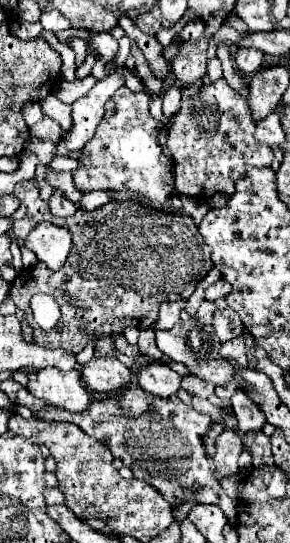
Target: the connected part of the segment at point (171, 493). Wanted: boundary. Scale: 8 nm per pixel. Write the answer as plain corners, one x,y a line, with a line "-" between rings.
126,387
126,391
120,395
94,401
84,413
68,413
58,407
50,407
50,411
40,415
40,419
68,421
78,425
84,433
104,443
114,457
122,459
124,465
132,469
136,479
144,479
156,491
160,491
168,503
172,503
174,497
178,497
182,503
188,499
212,503
226,513
232,525
238,521
236,503
224,493
220,481
212,477
212,467
204,455
202,437
208,433
212,419
182,403
178,395
172,395
172,399
160,399
142,391
140,387

